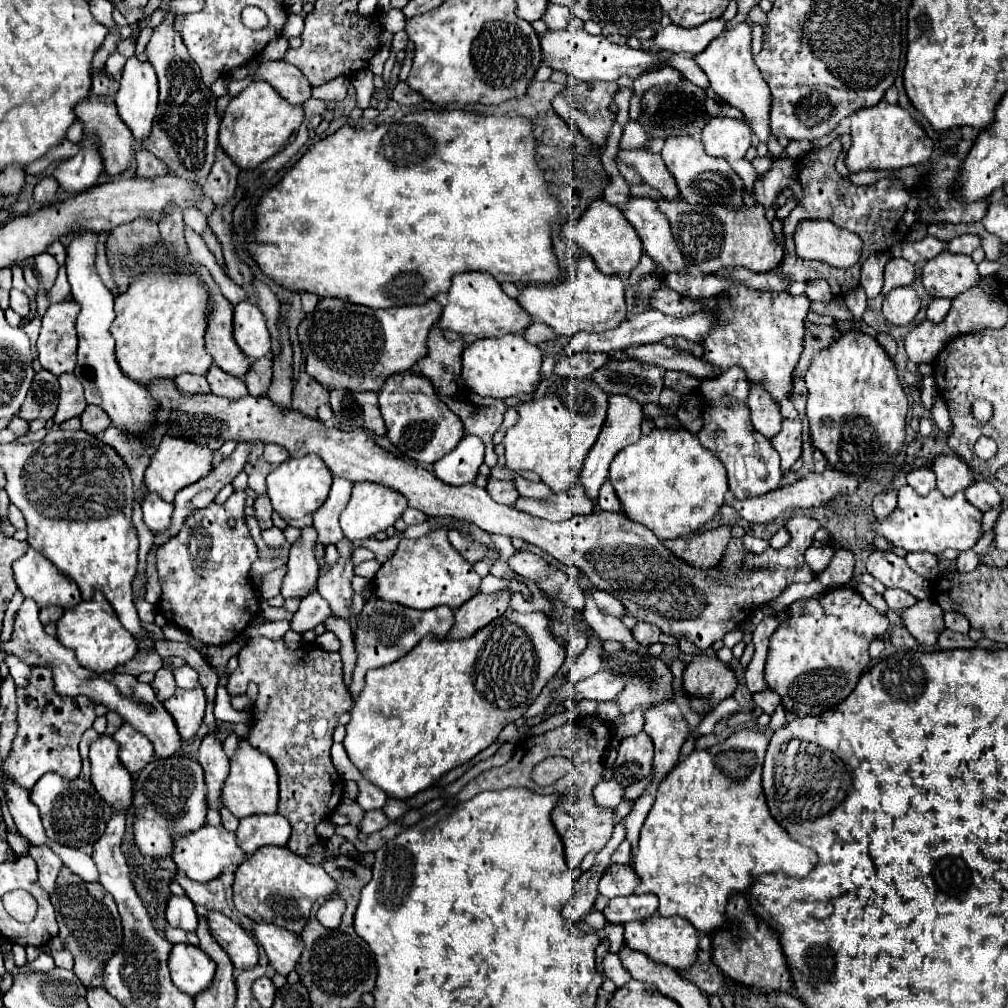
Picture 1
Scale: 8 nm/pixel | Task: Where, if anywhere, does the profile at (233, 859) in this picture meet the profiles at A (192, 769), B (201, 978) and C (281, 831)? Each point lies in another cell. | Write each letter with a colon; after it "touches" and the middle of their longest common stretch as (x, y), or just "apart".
A: touches (183, 835)
B: apart
C: touches (239, 845)

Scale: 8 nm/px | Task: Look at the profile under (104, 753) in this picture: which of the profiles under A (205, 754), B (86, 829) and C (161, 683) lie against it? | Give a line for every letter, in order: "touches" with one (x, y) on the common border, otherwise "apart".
A: apart
B: touches (97, 791)
C: apart

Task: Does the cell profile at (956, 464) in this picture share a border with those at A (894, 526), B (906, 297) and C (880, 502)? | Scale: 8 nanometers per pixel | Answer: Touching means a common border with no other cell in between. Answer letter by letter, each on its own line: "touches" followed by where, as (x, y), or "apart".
A: touches (948, 496)
B: apart
C: apart

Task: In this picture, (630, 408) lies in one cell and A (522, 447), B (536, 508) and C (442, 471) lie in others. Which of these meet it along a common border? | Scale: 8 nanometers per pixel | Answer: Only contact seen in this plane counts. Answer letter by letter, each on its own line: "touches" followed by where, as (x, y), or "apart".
A: touches (596, 440)
B: touches (586, 492)
C: apart

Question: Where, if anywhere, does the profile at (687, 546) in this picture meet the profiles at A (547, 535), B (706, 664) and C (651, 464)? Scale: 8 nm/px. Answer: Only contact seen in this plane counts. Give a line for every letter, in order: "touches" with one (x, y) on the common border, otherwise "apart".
A: touches (690, 564)
B: apart
C: touches (680, 536)

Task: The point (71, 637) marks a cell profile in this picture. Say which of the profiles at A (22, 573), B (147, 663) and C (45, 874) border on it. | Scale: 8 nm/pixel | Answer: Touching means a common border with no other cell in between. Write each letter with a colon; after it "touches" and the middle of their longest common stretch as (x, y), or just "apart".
A: touches (67, 608)
B: touches (127, 661)
C: apart

